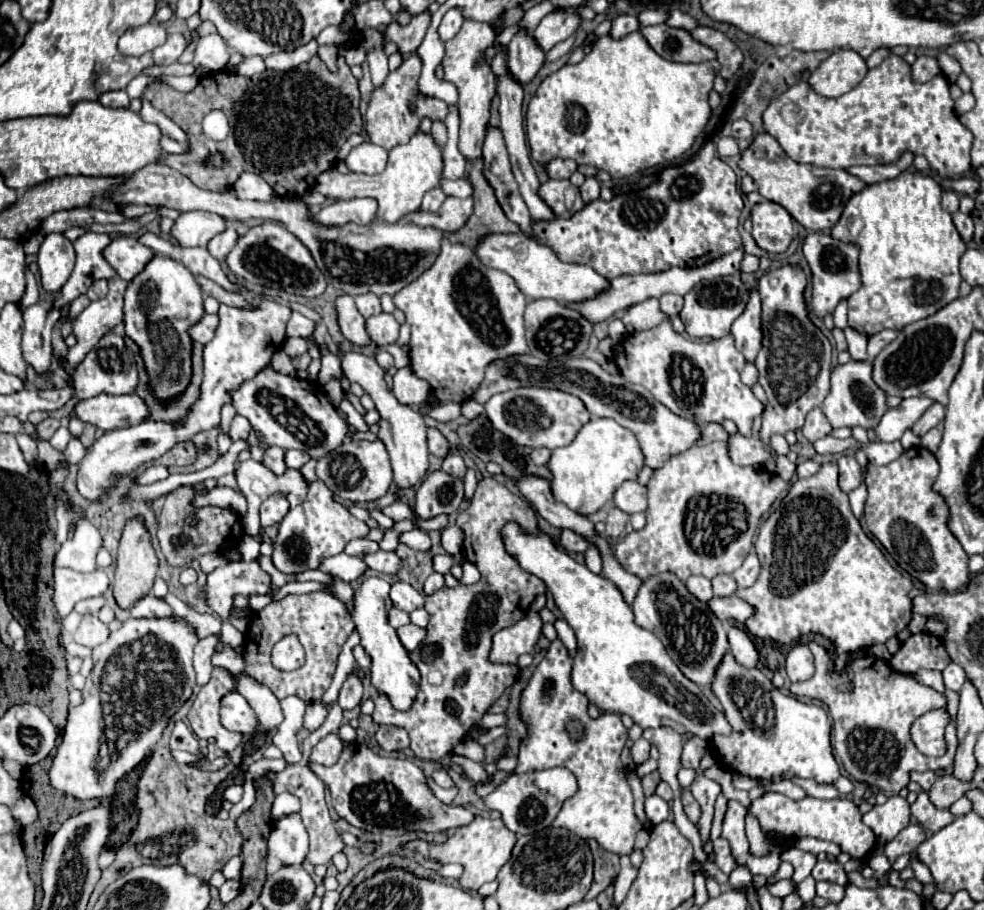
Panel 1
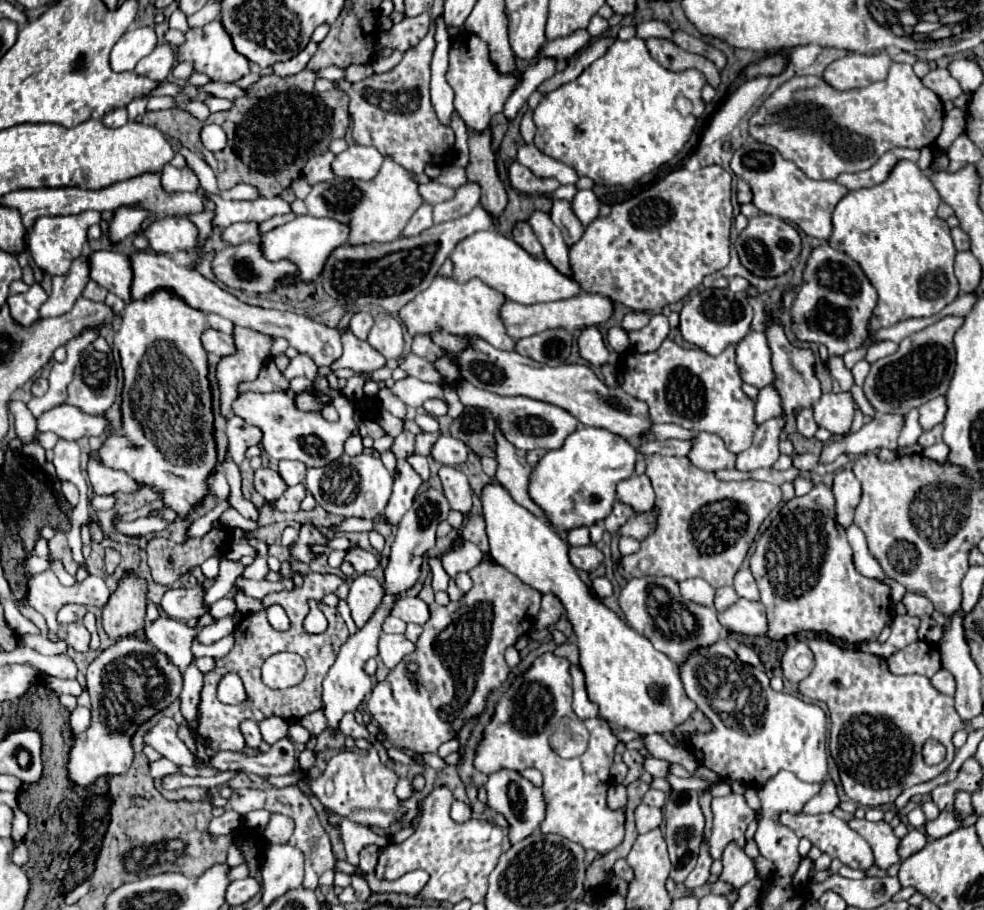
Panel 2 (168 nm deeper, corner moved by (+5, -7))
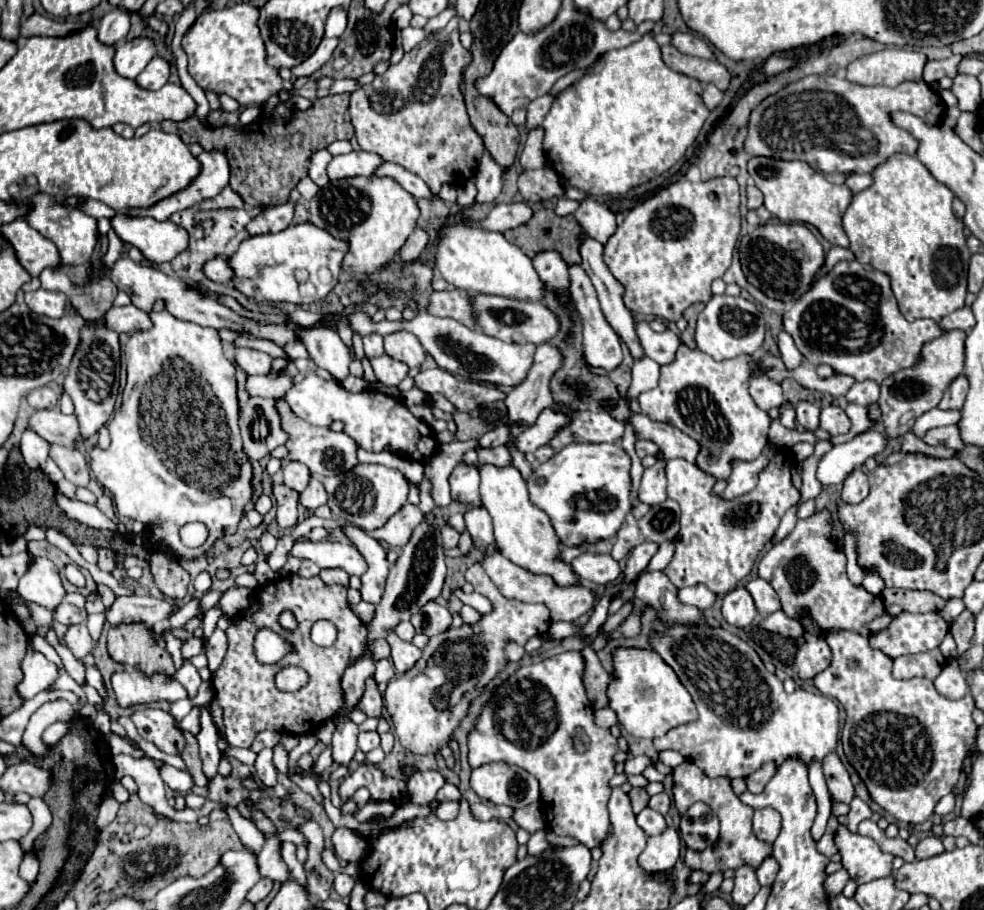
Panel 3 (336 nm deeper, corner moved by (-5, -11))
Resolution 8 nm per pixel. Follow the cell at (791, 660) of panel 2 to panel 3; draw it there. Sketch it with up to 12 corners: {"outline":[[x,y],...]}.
{"outline":[[806,633],[794,664],[800,680],[810,680],[830,666],[824,636]]}

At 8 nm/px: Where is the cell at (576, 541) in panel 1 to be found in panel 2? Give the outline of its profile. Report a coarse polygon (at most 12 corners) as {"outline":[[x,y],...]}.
{"outline":[[594,546],[570,548],[576,570],[594,572],[604,556]]}

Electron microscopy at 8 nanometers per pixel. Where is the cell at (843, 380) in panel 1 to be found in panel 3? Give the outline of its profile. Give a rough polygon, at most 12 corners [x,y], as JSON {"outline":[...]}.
{"outline":[[826,406],[820,428],[830,436],[848,434],[852,422],[842,408]]}

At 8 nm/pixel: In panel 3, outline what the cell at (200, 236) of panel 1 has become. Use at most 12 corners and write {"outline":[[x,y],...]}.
{"outline":[[172,220],[110,222],[150,262],[170,262],[188,248],[188,232]]}

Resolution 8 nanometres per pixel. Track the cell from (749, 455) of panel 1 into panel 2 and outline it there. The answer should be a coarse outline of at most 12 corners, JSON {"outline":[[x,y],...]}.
{"outline":[[708,432],[692,438],[688,458],[706,472],[734,468],[736,454]]}

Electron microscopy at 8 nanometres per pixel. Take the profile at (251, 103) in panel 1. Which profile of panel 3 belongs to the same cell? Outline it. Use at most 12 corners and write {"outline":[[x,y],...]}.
{"outline":[[350,94],[292,116],[210,128],[164,120],[184,144],[222,150],[250,206],[280,206],[310,158],[350,140]]}

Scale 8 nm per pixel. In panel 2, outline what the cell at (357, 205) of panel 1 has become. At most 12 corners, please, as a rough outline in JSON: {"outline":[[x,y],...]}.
{"outline":[[296,216],[260,236],[262,256],[290,260],[278,286],[314,282],[348,240],[332,218]]}

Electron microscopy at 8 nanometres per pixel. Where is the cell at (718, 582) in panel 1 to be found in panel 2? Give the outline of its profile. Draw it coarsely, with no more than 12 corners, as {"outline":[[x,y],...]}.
{"outline":[[732,586],[716,590],[714,608],[724,612],[738,600]]}

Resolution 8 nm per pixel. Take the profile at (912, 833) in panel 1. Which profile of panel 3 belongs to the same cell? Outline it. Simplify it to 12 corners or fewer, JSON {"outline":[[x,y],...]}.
{"outline":[[926,836],[916,846],[916,858],[924,860],[944,852],[942,840]]}

